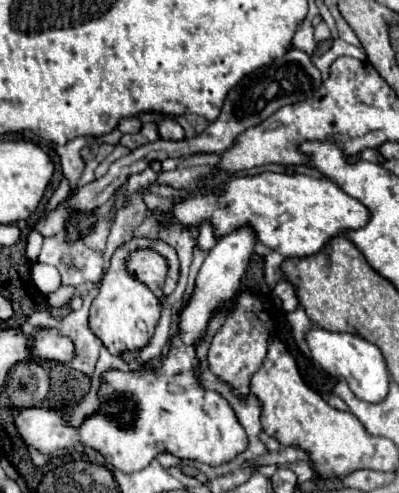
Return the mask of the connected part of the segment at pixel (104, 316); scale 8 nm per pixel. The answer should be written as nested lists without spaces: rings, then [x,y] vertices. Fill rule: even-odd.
[[[132,238],[126,244],[122,244],[120,248],[116,248],[112,260],[110,260],[110,268],[108,272],[102,276],[100,280],[100,292],[98,296],[92,300],[92,308],[90,308],[90,330],[104,342],[104,346],[108,348],[110,354],[122,354],[122,352],[136,352],[136,350],[144,350],[150,344],[150,338],[154,336],[154,328],[160,320],[162,314],[162,304],[160,300],[150,292],[150,288],[146,288],[142,282],[138,282],[136,278],[132,278],[126,272],[126,256],[136,250],[136,248],[154,248],[158,250],[162,256],[166,256],[170,270],[168,270],[168,278],[164,282],[164,296],[170,296],[178,284],[178,276],[180,276],[180,262],[176,256],[176,250],[166,244],[164,240],[152,240],[152,238]]]

